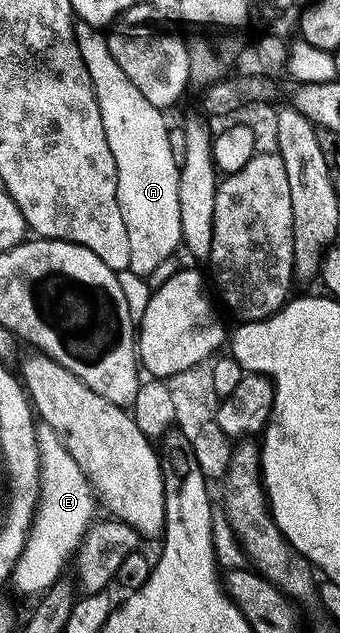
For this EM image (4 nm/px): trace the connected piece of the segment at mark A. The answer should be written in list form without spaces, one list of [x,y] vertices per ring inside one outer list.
[[[76,25],[75,35],[89,68],[93,88],[97,92],[97,104],[101,108],[101,120],[105,120],[105,136],[109,136],[109,148],[113,148],[113,160],[117,160],[119,177],[119,207],[125,216],[125,228],[129,232],[129,245],[133,251],[131,269],[144,276],[152,276],[183,246],[181,232],[181,196],[179,195],[180,159],[177,157],[177,146],[171,143],[171,130],[167,127],[168,115],[158,110],[141,96],[136,85],[125,76],[117,61],[110,52],[108,39],[96,27]]]

